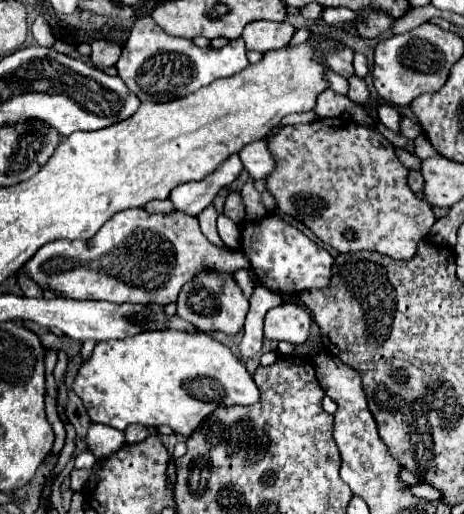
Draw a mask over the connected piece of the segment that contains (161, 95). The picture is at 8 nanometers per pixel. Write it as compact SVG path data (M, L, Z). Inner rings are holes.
M141 17L133 23L129 41L123 47L123 53L117 61L119 77L125 81L125 85L141 99L151 103L167 103L179 97L185 97L187 93L193 93L215 79L231 77L245 69L249 65L245 55L245 43L243 39L233 39L229 45L221 49L201 49L193 41L183 37L171 37L167 35L151 17Z

